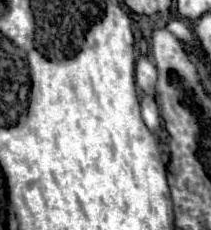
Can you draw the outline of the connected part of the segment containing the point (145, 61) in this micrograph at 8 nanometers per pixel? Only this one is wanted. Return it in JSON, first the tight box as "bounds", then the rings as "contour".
{"bounds":[136,54,156,94],"contour":[[[140,54],[138,60],[136,60],[136,86],[142,92],[146,92],[146,94],[154,94],[154,86],[156,86],[156,66],[144,54]]]}

